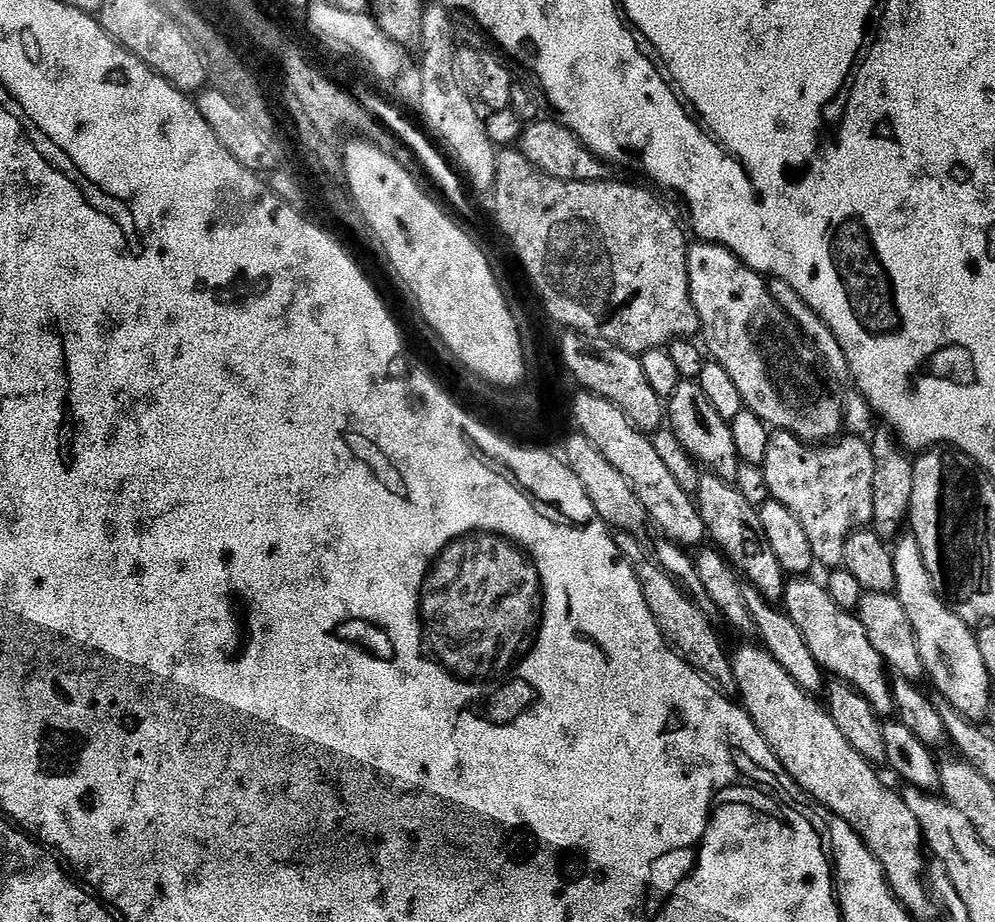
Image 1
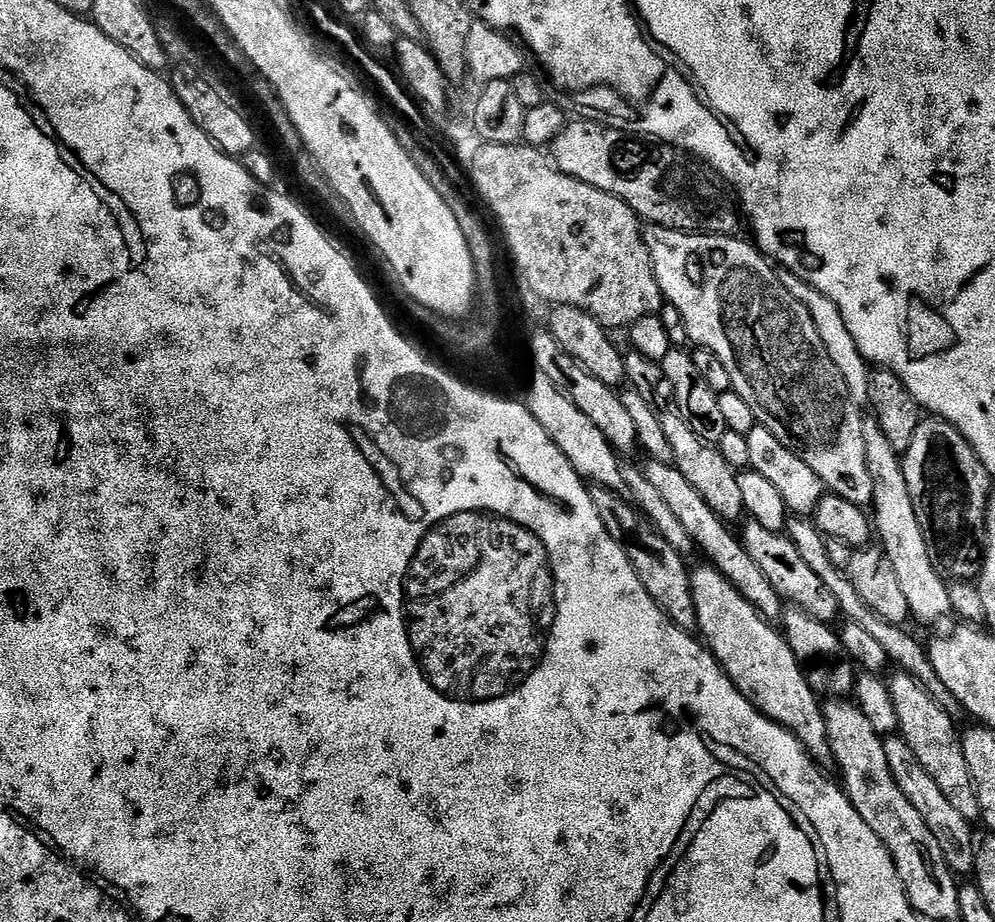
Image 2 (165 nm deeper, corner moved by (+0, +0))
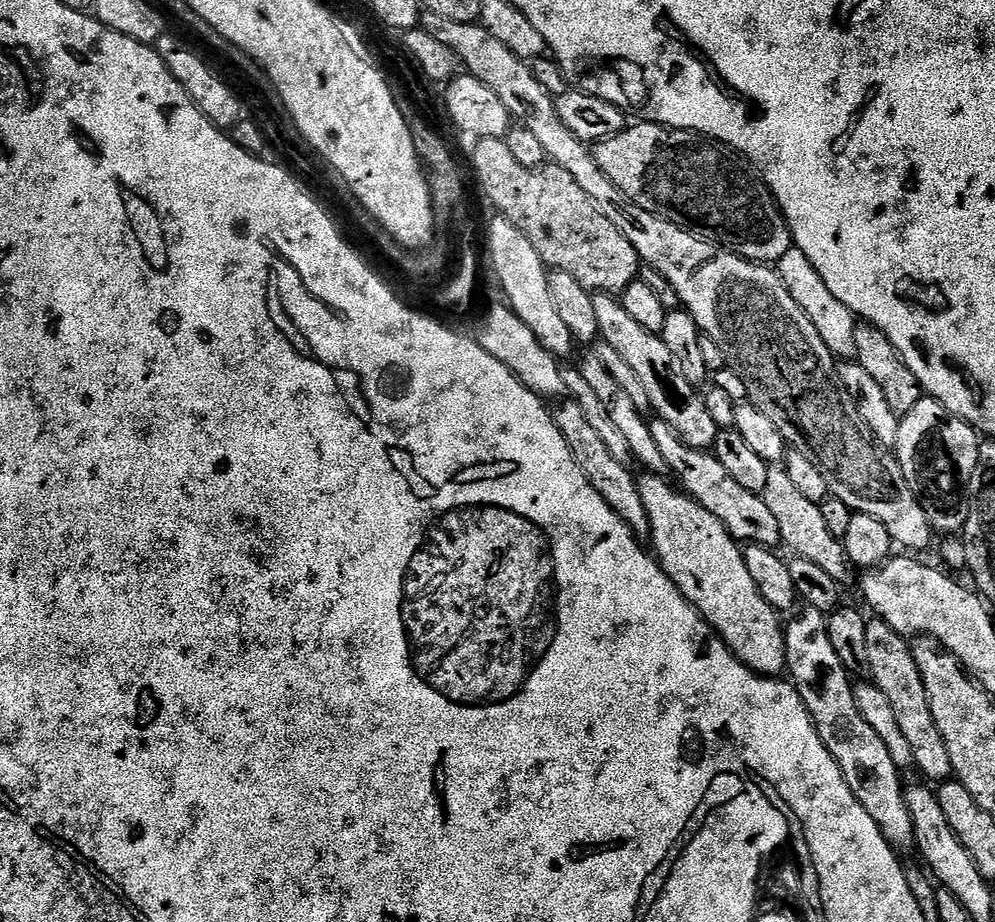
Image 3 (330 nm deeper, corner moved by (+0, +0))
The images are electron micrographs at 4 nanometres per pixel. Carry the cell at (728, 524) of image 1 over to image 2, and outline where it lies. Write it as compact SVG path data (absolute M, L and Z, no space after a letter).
M629 351L625 355L624 365L627 383L638 394L642 394L642 399L658 414L658 422L662 422L662 430L670 442L670 450L674 450L674 464L678 470L682 470L686 482L690 482L690 486L694 486L694 490L698 490L698 494L706 498L706 506L710 506L714 514L729 522L735 522L739 516L743 517L745 511L742 506L742 493L738 487L737 469L732 468L730 462L726 462L726 458L722 458L717 445L698 438L698 434L690 430L686 418L682 418L678 410L674 386L670 378L666 378L663 363Z

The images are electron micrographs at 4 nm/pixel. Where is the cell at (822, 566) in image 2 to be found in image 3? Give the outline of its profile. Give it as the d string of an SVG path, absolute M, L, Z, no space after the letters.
M776 466L769 471L766 490L762 495L770 514L774 514L778 521L780 544L788 547L795 559L814 563L823 573L830 574L839 586L846 586L851 582L854 565L848 560L843 543L836 540L834 534L830 534L830 526L826 526L826 521L822 518L820 505L810 502L799 493L794 482L790 482L790 474L786 474L783 467Z

